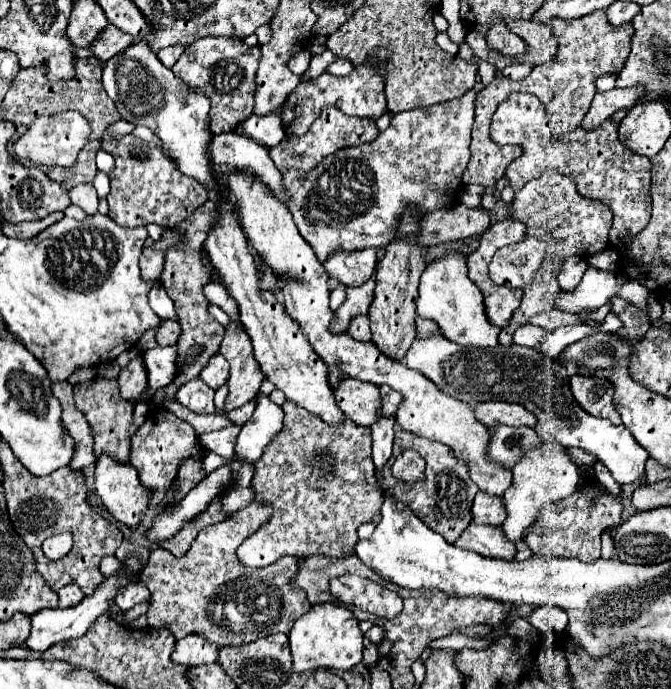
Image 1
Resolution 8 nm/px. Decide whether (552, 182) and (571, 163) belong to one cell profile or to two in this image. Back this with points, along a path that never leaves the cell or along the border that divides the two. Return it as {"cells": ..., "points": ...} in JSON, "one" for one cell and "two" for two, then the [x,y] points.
{"cells":"two","points":[[515,196],[529,181],[542,177],[546,172],[556,171],[561,173],[561,175],[570,177],[575,182],[577,191],[581,195],[592,199]]}

